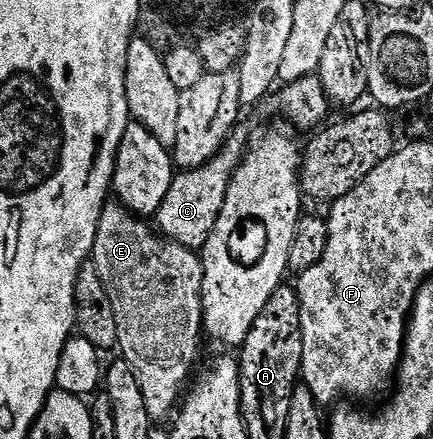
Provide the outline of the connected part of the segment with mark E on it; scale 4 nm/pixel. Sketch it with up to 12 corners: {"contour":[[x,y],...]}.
{"contour":[[124,204],[90,263],[145,410],[170,417],[205,332],[200,253]]}

